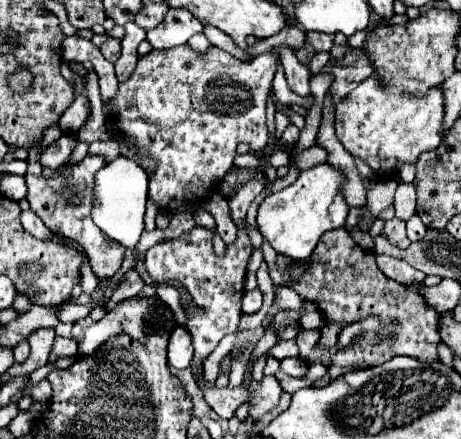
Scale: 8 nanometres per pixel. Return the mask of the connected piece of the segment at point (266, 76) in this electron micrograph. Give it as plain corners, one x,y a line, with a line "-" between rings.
182,45
162,53
150,51
138,61
130,79
120,83
118,95
112,101
112,105
118,107
118,113
110,115
110,119
120,133
126,133
138,143
142,153
158,159
156,175
150,179
150,195
160,209
166,209
170,201
200,203
206,199
210,189
214,189
214,185
218,185
232,169
238,143
248,143
254,153
264,151
268,145
266,101
276,75
278,59
280,55
277,52
266,52
248,63
242,63
216,47
206,55
198,55
188,45

